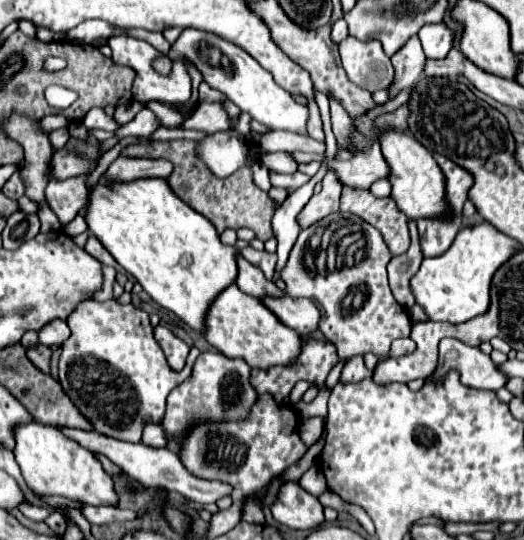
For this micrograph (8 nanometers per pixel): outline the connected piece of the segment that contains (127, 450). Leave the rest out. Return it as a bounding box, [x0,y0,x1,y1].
[61,429,233,503]

